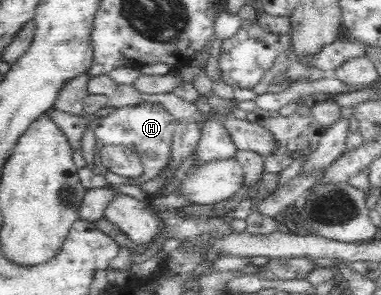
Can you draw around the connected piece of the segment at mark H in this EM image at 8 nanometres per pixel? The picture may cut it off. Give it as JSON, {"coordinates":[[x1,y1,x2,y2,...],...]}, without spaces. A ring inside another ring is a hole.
{"coordinates":[[143,102,135,106,124,106,109,114,109,116,91,120,89,127,93,130,96,138,93,166,99,169,101,176,105,177,107,183,115,187,118,184,139,186,146,181,152,180,152,178,162,176,163,168,167,168,167,160,171,160,170,146,177,123,178,120,167,112,161,104,151,102],[109,144,120,144,136,152,139,155,141,165,143,165,143,174,134,179,118,176,110,172,101,161,101,150,103,150,103,146,109,146]]}

